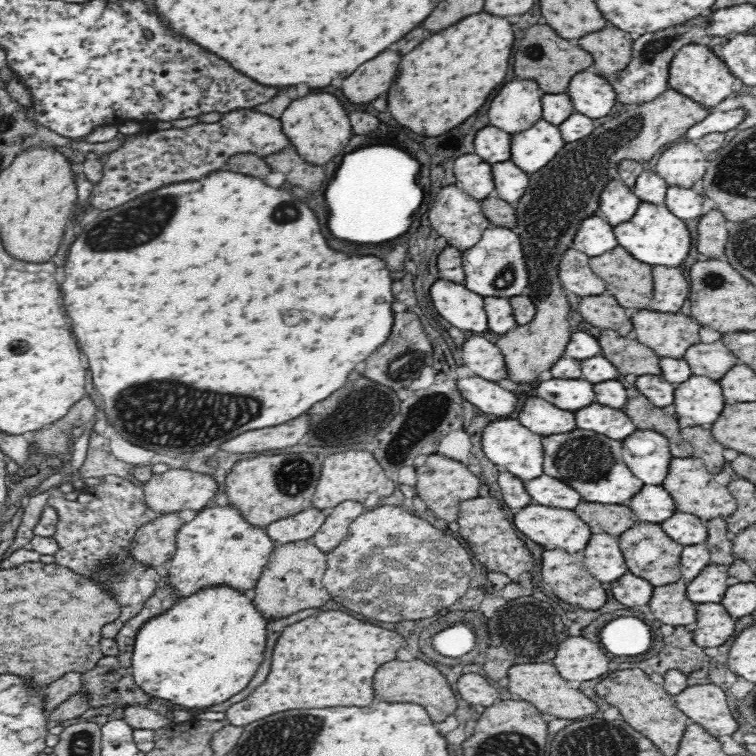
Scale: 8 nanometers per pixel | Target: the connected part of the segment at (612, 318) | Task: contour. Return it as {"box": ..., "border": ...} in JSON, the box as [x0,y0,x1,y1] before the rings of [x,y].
{"box":[578,296,632,336],"border":[[[584,296],[578,304],[578,312],[584,316],[584,321],[596,328],[612,328],[620,332],[620,336],[632,330],[626,310],[618,306],[614,296]]]}

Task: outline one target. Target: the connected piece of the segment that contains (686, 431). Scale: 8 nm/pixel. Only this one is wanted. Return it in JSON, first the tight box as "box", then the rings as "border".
{"box":[680,425,726,475],"border":[[[684,425],[680,432],[692,445],[694,456],[701,458],[713,475],[718,474],[726,464],[725,446],[713,437],[711,430],[698,425]]]}

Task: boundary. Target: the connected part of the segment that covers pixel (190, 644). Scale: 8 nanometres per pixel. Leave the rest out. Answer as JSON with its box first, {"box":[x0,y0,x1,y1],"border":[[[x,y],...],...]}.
{"box":[131,587,266,709],"border":[[[206,587],[192,596],[176,600],[165,612],[148,619],[139,628],[132,648],[131,669],[134,685],[150,698],[168,701],[184,709],[206,709],[222,704],[240,693],[262,664],[266,644],[266,620],[254,608],[250,594],[228,587]]]}

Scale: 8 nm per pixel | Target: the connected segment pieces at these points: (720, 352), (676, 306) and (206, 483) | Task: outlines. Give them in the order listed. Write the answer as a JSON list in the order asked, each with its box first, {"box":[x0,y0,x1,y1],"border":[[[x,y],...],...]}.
[{"box":[683,341,740,380],"border":[[[721,341],[712,342],[712,344],[700,342],[688,348],[683,358],[690,364],[694,374],[708,376],[714,380],[719,380],[732,366],[740,364],[738,357],[733,355]]]},{"box":[650,268,688,312],"border":[[[652,268],[654,298],[650,308],[656,312],[678,312],[686,300],[688,284],[676,268]]]},{"box":[142,469,220,515],"border":[[[168,469],[163,474],[152,475],[152,478],[142,484],[144,500],[148,508],[165,515],[178,513],[180,510],[194,510],[199,512],[207,507],[208,502],[216,498],[217,489],[220,488],[208,473],[198,473],[188,469]]]}]

